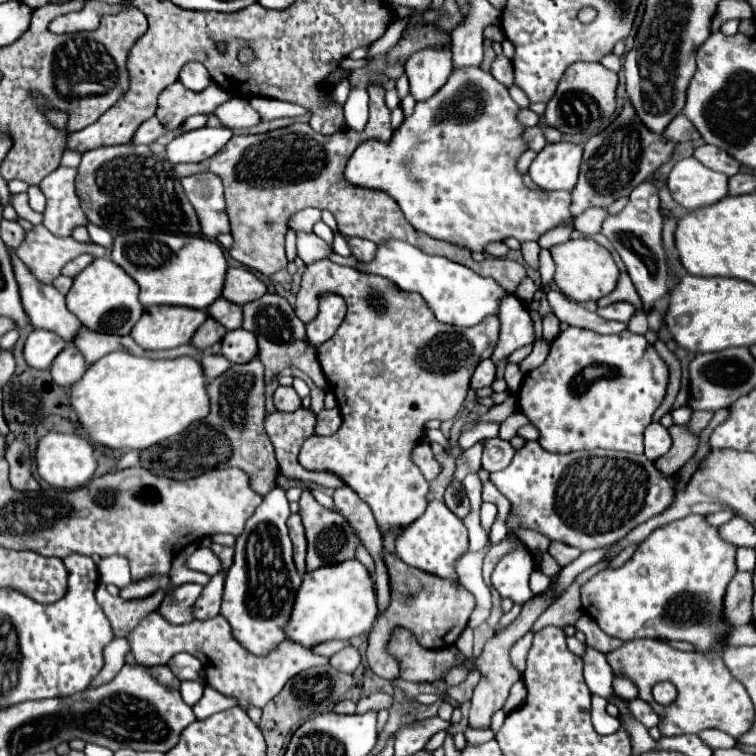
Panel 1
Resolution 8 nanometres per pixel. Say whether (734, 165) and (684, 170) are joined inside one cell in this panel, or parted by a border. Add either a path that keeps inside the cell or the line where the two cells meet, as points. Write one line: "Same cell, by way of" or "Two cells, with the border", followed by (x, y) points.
Two cells, with the border (693, 156), (706, 168), (710, 168), (714, 172), (721, 172), (729, 177)

